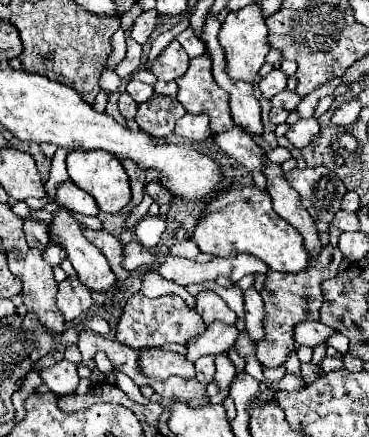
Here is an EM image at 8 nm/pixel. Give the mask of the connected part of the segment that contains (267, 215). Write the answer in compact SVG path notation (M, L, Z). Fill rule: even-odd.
M238 187L220 191L208 207L218 207L216 211L204 213L194 227L192 239L202 253L212 253L216 257L228 257L236 253L250 253L262 259L270 269L282 273L298 273L308 265L308 253L302 245L300 233L286 221L278 219L272 209L272 199L268 193L256 187Z

